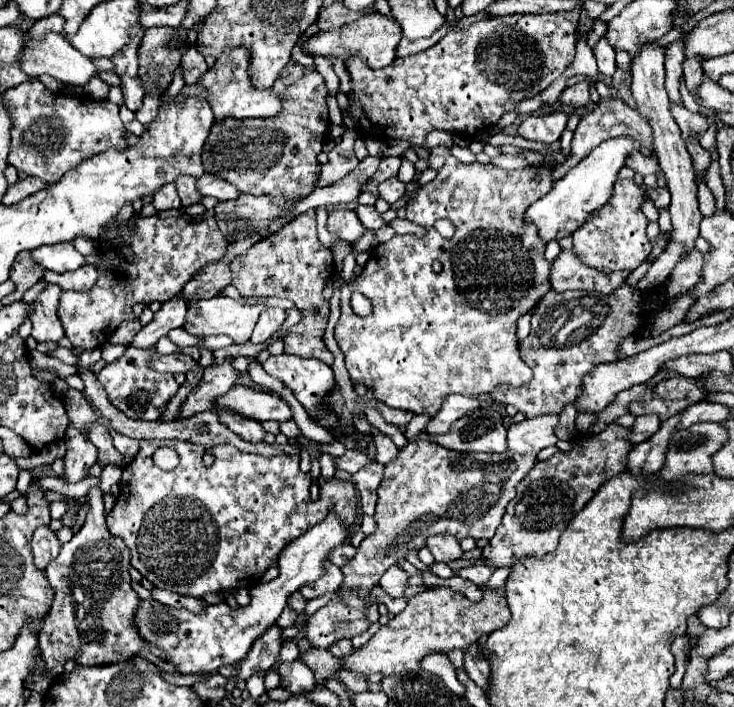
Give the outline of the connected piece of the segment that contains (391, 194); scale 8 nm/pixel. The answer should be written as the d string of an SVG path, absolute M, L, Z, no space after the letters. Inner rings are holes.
M391 178L391 180L385 180L381 186L379 186L379 194L385 202L389 204L395 204L403 194L405 194L405 184L399 182L397 178Z

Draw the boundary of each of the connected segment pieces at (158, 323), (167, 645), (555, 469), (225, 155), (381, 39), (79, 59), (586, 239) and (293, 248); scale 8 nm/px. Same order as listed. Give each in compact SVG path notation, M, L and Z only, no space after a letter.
M181 294L173 296L171 300L167 300L159 312L155 312L153 320L141 328L141 332L133 338L131 346L135 348L151 348L157 344L157 340L165 334L169 334L169 330L173 328L181 328L185 322L185 310L187 310L187 302Z
M329 514L325 522L315 524L303 536L293 540L283 554L279 556L279 576L269 584L257 584L251 588L251 602L247 606L229 608L227 602L209 604L199 614L193 614L185 608L171 608L153 598L141 600L135 612L135 628L139 636L155 648L165 652L167 662L171 662L181 674L197 674L197 672L217 672L225 664L235 664L243 660L251 648L251 644L271 628L281 610L287 604L287 598L297 592L303 584L315 582L323 574L323 562L329 560L329 552L343 544L349 538L349 530L343 528L341 520L335 514Z
M611 424L595 436L577 436L571 452L555 452L545 462L535 462L529 474L519 482L517 496L509 502L495 536L481 552L485 566L493 570L511 568L519 558L541 558L547 552L555 550L559 536L575 518L575 514L595 496L595 492L607 480L625 470L627 454L633 448L631 442L627 442L627 434L629 430Z
M290 61L284 68L284 72L293 72L293 86L283 96L283 108L279 114L269 118L233 118L225 116L219 122L213 124L209 138L203 144L203 168L209 174L215 174L233 186L237 186L239 192L249 192L253 196L271 196L275 204L287 206L291 202L303 200L309 192L315 188L319 162L317 154L321 152L325 144L325 130L329 126L329 114L327 114L327 88L325 80L315 68L305 68Z
M373 10L373 12L361 16L359 20L351 22L351 24L345 24L345 26L339 26L335 30L327 30L327 32L319 32L319 34L311 36L305 42L305 48L311 54L323 54L327 58L337 56L337 58L345 60L345 58L351 58L351 56L359 56L371 68L385 68L385 66L395 62L395 58L397 58L395 52L397 52L401 38L403 38L401 24L395 18L383 16L377 10Z
M27 34L25 38L25 46L23 46L23 54L21 54L21 60L19 60L19 66L25 74L29 76L43 76L43 74L49 74L65 84L73 84L73 86L85 86L87 80L91 76L97 74L91 58L79 54L71 44L69 40L63 36L63 34L47 34L43 40L35 40Z
M617 180L613 186L613 194L603 206L599 214L595 214L589 222L585 222L573 234L573 252L581 258L581 262L589 268L613 272L613 270L635 270L651 252L651 244L647 240L645 228L647 218L641 212L641 204L645 202L643 190L633 180Z
M315 210L297 216L277 234L257 242L245 254L233 258L231 272L233 272L233 286L243 296L289 298L301 312L301 322L291 326L287 330L287 336L283 338L287 354L295 354L301 358L317 358L327 366L333 364L333 354L327 350L323 342L323 332L329 318L329 304L323 300L321 292L325 284L333 278L335 266L331 250L323 248L317 238Z

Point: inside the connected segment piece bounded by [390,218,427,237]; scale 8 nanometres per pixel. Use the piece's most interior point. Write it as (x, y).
(401, 226)

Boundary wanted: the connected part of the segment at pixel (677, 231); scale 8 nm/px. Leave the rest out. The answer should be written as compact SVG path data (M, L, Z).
M655 44L643 46L643 50L633 58L631 66L633 74L633 84L631 92L637 102L639 114L651 124L653 130L653 154L659 160L661 170L667 176L669 192L671 192L671 224L673 224L673 240L681 242L685 246L683 256L687 256L691 250L695 250L695 240L699 238L699 222L701 222L701 212L697 208L697 184L695 184L695 170L691 156L687 152L687 146L681 138L681 130L677 122L673 120L669 112L669 98L665 92L665 68L663 68L663 50L659 50Z

